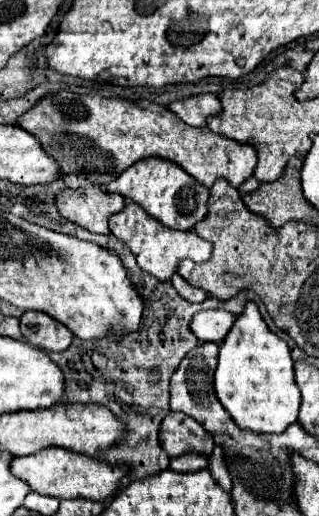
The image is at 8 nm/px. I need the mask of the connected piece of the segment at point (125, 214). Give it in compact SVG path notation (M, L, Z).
M126 203L122 213L116 213L110 217L110 233L118 237L136 257L136 263L146 273L154 275L160 281L170 279L176 271L180 261L192 259L196 263L204 263L212 255L212 243L200 239L194 231L176 231L170 227L164 227L160 221L152 219L146 211L136 207L136 203Z

